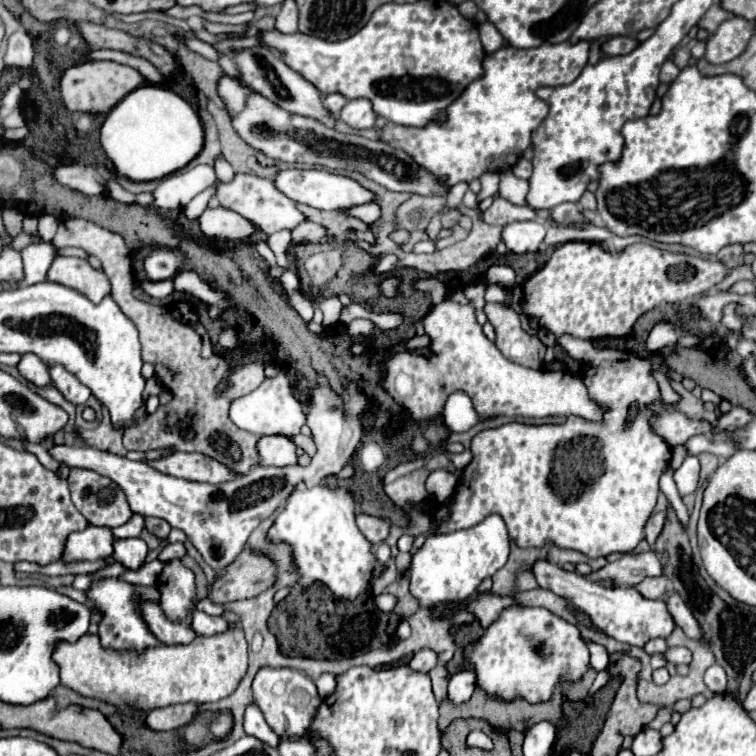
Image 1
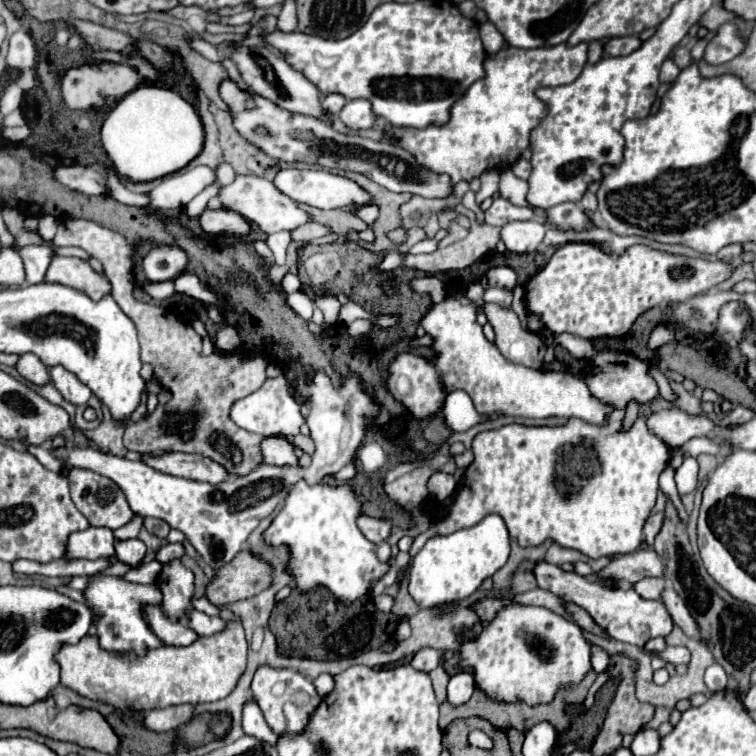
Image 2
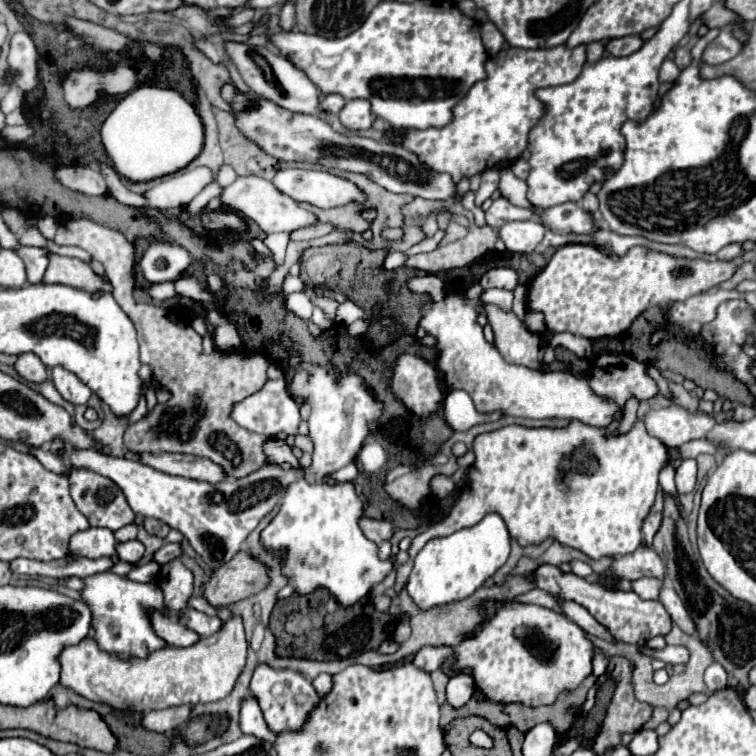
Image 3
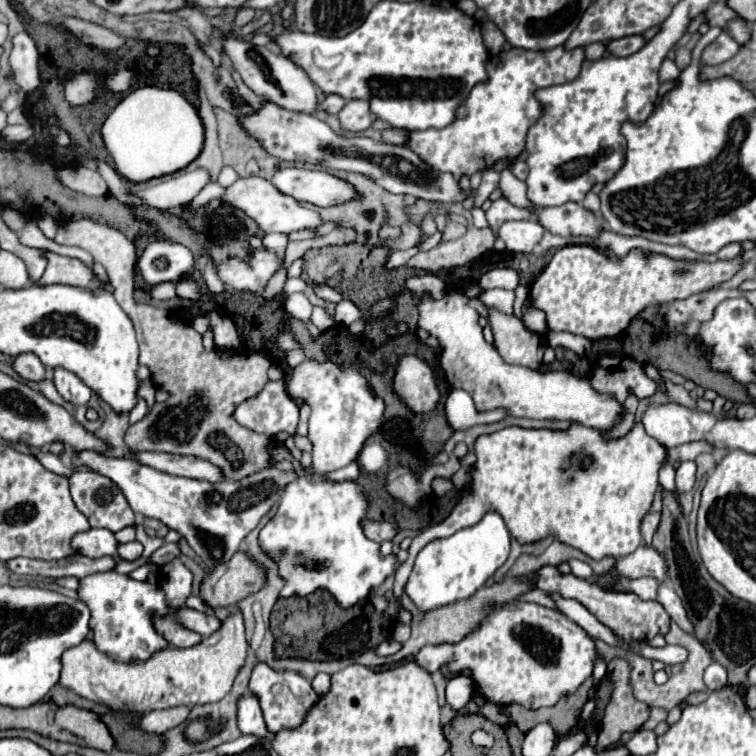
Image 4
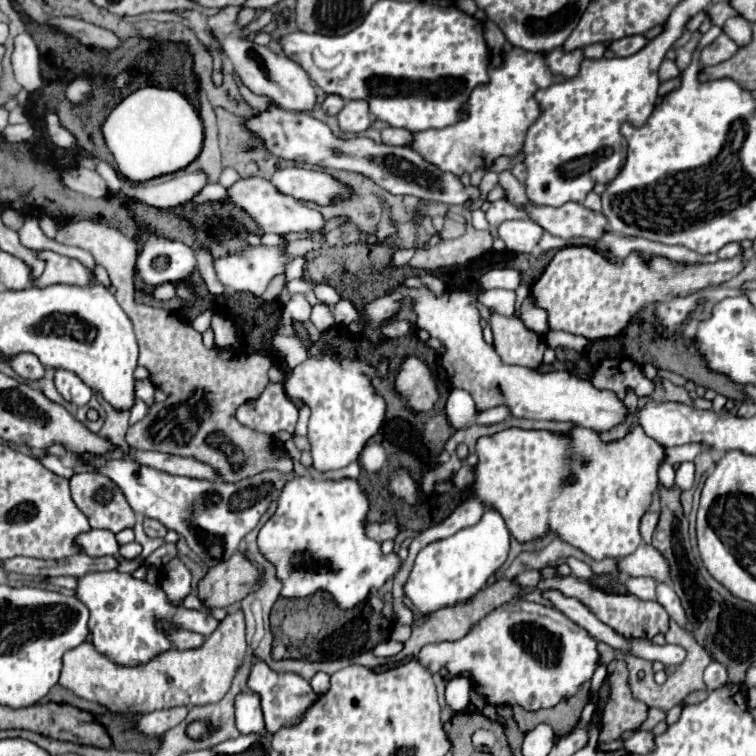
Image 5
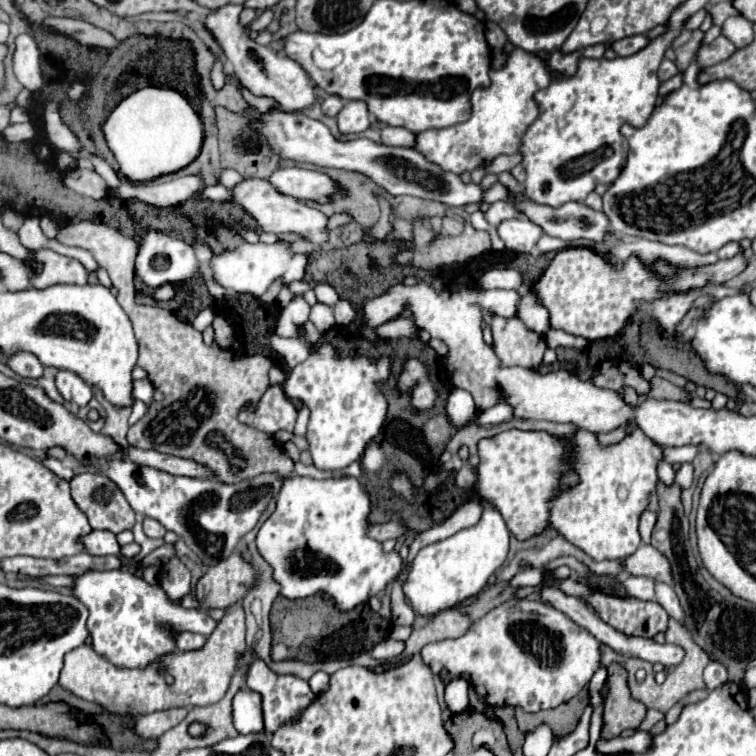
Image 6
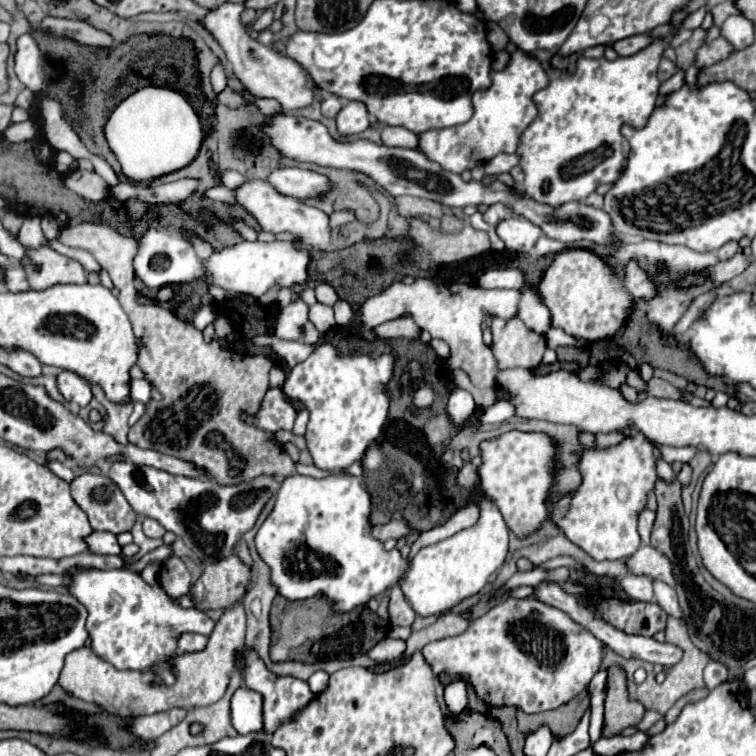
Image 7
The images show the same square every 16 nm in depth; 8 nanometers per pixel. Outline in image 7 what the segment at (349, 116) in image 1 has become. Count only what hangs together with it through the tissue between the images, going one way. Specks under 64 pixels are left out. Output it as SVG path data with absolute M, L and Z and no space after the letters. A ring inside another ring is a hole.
M348 102L336 116L336 128L340 136L360 134L370 126L368 110L362 102Z

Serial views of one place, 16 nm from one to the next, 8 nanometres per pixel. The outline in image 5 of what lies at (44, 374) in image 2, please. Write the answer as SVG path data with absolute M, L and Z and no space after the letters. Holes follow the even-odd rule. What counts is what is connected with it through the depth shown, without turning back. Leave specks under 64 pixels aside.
M20 352L8 358L2 358L18 376L22 378L30 378L30 380L38 380L44 376L44 366L40 364L40 360L30 354L30 352Z

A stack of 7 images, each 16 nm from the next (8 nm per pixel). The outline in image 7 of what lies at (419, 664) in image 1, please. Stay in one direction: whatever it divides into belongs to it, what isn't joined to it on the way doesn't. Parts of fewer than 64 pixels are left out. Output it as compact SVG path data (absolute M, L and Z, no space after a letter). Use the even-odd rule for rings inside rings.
M508 598L492 606L482 618L470 620L466 632L460 636L430 642L422 652L434 674L446 672L450 676L466 678L476 690L478 698L486 702L486 706L514 706L528 714L538 714L544 710L554 710L586 690L594 674L602 668L602 658L606 654L604 648L606 646L602 640L598 640L582 624L576 624L566 612L552 608L536 598Z

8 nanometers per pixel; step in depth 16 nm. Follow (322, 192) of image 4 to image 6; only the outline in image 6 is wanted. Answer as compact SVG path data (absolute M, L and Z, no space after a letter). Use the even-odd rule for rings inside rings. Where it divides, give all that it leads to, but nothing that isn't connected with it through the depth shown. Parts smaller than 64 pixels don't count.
M278 168L268 182L286 196L298 200L326 202L328 196L338 188L326 174L304 168Z

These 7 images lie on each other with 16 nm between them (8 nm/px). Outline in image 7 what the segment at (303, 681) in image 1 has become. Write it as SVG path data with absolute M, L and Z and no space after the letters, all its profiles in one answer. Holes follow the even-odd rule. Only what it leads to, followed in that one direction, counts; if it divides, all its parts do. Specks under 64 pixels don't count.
M252 648L246 654L236 654L236 664L242 670L246 686L264 696L264 732L274 732L282 722L290 720L296 712L300 712L300 708L304 708L314 698L314 694L310 692L310 688L308 688L308 684L304 680L280 678L280 676L272 674L264 666L260 656L256 656L256 652L252 652Z

